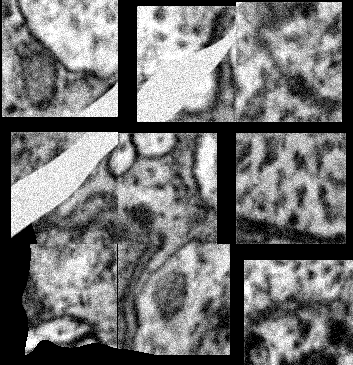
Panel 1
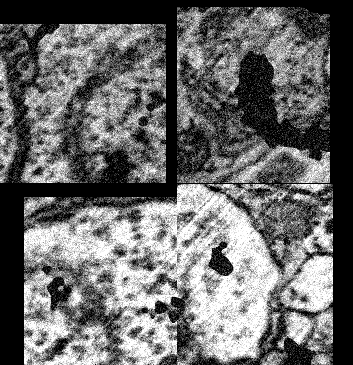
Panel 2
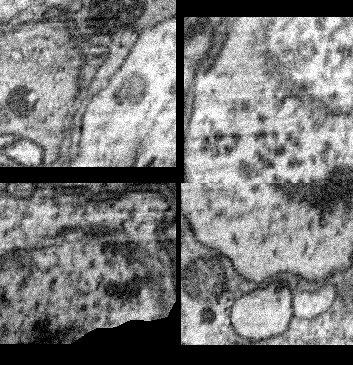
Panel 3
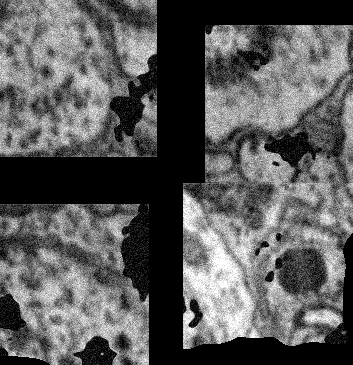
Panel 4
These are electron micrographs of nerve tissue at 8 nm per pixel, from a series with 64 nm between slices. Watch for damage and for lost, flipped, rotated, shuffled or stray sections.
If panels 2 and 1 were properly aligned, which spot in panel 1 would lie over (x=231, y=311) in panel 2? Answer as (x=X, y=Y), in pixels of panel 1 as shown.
(x=156, y=51)

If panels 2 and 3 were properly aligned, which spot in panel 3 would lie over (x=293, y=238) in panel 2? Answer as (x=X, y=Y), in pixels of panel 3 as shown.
(x=221, y=281)

